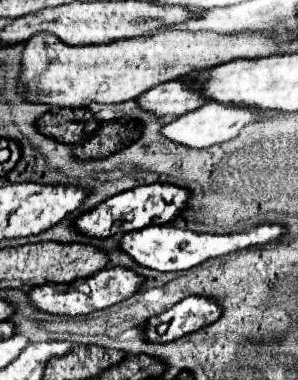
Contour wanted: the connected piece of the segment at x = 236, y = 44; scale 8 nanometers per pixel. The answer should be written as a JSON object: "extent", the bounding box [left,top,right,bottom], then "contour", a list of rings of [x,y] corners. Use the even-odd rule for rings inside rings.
{"extent":[19,31,273,107],"contour":[[[157,31],[155,35],[143,37],[129,37],[117,39],[111,43],[101,45],[79,45],[71,47],[61,43],[57,37],[49,33],[33,35],[21,53],[21,73],[19,81],[25,85],[25,101],[29,103],[45,103],[51,107],[87,107],[91,103],[121,103],[129,101],[129,97],[137,97],[137,93],[145,93],[153,85],[173,81],[193,69],[209,69],[209,65],[221,65],[231,59],[239,57],[263,57],[273,55],[269,49],[269,41],[265,37],[253,37],[251,33],[241,33],[239,37],[233,35],[219,35],[213,31]]]}

